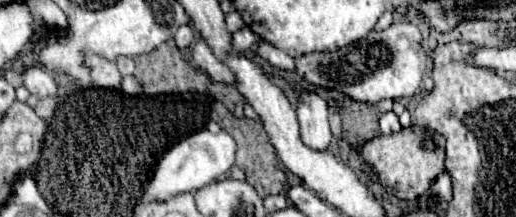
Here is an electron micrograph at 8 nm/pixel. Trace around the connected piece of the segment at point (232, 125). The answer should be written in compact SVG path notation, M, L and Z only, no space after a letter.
M213 102L211 106L211 118L219 122L219 126L231 134L237 142L237 166L241 166L247 174L247 182L251 186L255 186L255 190L259 192L259 196L269 196L269 194L281 194L285 190L285 172L279 164L279 158L275 156L271 142L267 140L267 134L263 132L263 126L257 120L249 120L249 118L235 118L227 106L223 106L221 102Z

